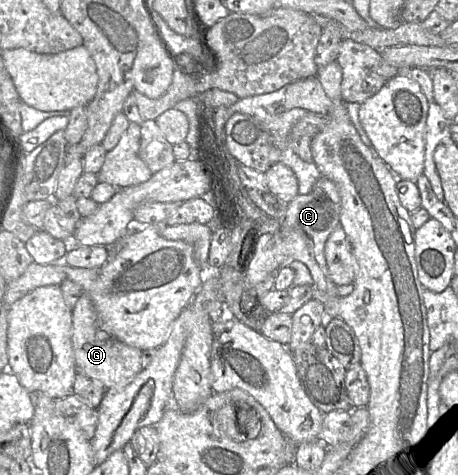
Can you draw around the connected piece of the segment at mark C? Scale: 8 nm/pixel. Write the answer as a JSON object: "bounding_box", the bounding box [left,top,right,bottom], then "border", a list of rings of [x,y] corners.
{"bounding_box":[246,176,341,297],"border":[[[324,176],[317,180],[310,193],[297,195],[288,203],[279,230],[259,237],[246,271],[248,282],[257,285],[281,268],[290,266],[294,261],[300,261],[310,270],[316,289],[329,297],[338,297],[338,286],[331,280],[327,268],[325,243],[340,225],[340,207],[341,199],[336,185]]]}

